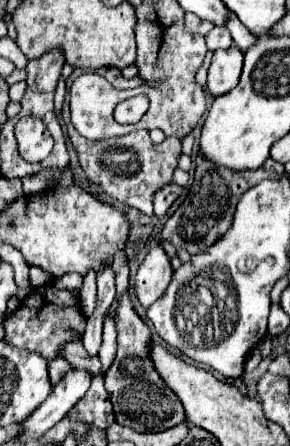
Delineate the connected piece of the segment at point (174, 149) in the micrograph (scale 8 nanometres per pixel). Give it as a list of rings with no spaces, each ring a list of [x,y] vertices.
[[[76,68],[66,79],[67,92],[63,104],[63,122],[67,126],[67,134],[71,138],[71,144],[79,156],[79,164],[87,178],[103,188],[111,198],[119,200],[121,204],[127,204],[131,208],[141,210],[147,216],[153,216],[153,194],[173,180],[173,170],[177,168],[177,156],[181,154],[181,140],[179,138],[167,138],[161,144],[153,144],[147,130],[131,132],[129,136],[117,138],[117,140],[103,140],[103,142],[91,142],[83,138],[71,124],[69,110],[69,89],[73,81],[82,74],[80,68]]]

